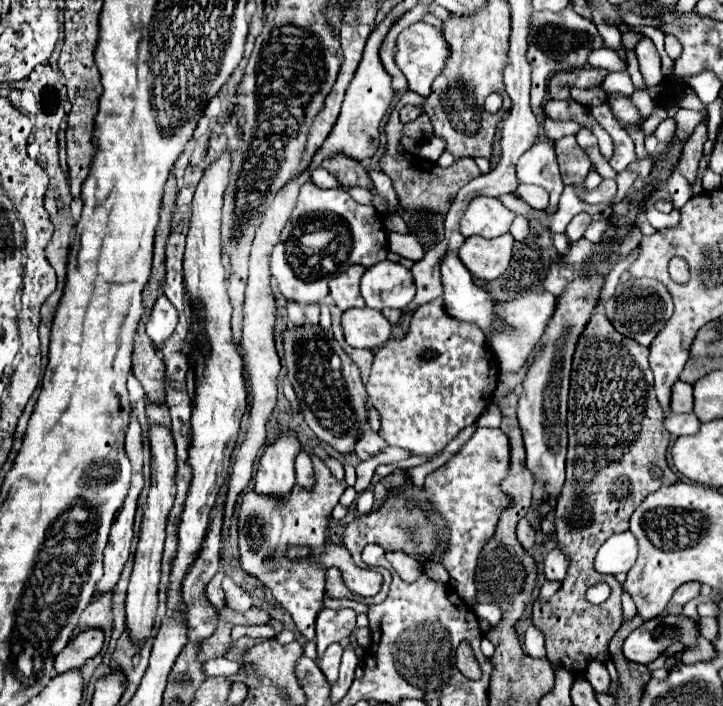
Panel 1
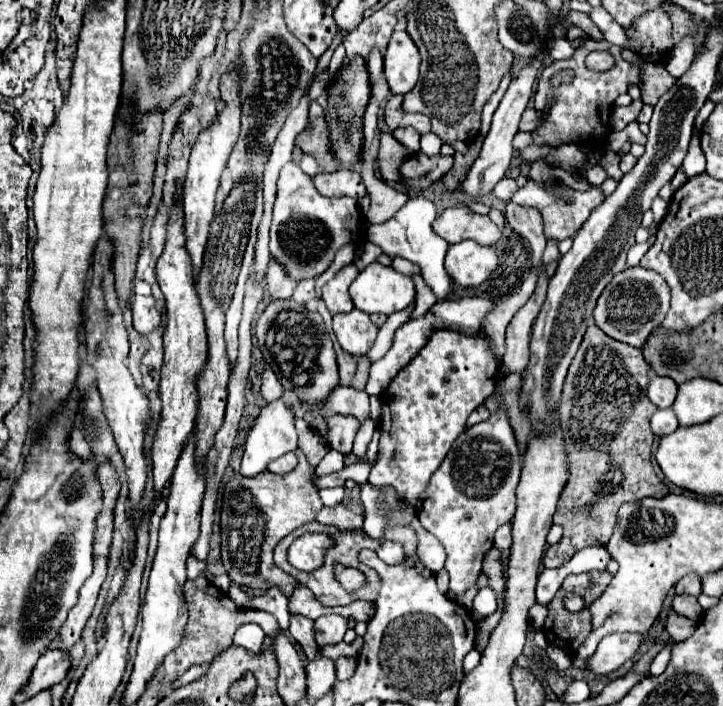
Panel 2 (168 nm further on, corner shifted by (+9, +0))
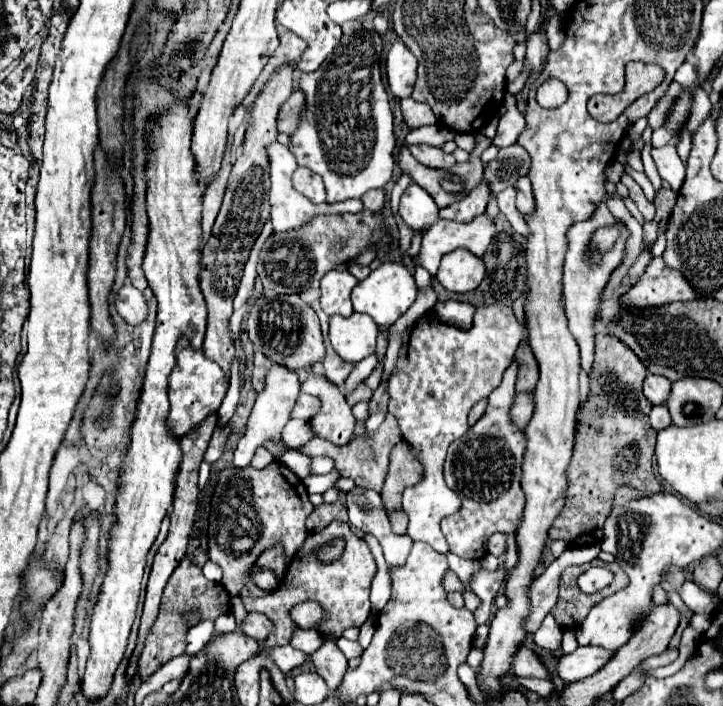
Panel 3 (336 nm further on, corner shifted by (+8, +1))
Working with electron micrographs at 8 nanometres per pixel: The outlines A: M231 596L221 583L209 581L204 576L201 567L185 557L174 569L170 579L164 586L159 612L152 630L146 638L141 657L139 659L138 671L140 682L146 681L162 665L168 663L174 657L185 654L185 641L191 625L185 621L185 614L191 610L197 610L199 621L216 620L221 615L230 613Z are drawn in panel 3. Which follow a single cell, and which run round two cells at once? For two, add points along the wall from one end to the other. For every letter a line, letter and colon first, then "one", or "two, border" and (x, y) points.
A: one

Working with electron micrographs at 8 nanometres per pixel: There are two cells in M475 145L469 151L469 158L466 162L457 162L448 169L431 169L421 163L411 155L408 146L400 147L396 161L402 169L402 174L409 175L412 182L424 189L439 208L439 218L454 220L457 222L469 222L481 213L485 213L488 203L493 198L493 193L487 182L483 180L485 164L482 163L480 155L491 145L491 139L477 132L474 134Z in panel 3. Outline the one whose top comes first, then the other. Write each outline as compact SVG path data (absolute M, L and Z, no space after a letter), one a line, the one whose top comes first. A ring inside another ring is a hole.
M480 132L474 134L474 137L475 145L473 149L469 151L467 161L457 162L453 167L448 169L431 169L430 167L418 163L408 150L408 146L400 147L396 161L400 169L402 169L402 174L409 175L412 182L429 193L432 199L434 199L434 202L436 202L436 205L438 205L438 208L442 209L443 207L452 205L452 203L456 203L456 201L464 200L465 195L471 193L474 186L478 184L480 180L483 180L485 164L482 163L480 155L482 155L485 149L490 147L491 139L488 139L488 137L485 137Z
M480 180L464 200L456 201L448 207L439 209L439 218L457 222L469 222L481 213L485 213L493 193L485 180Z

